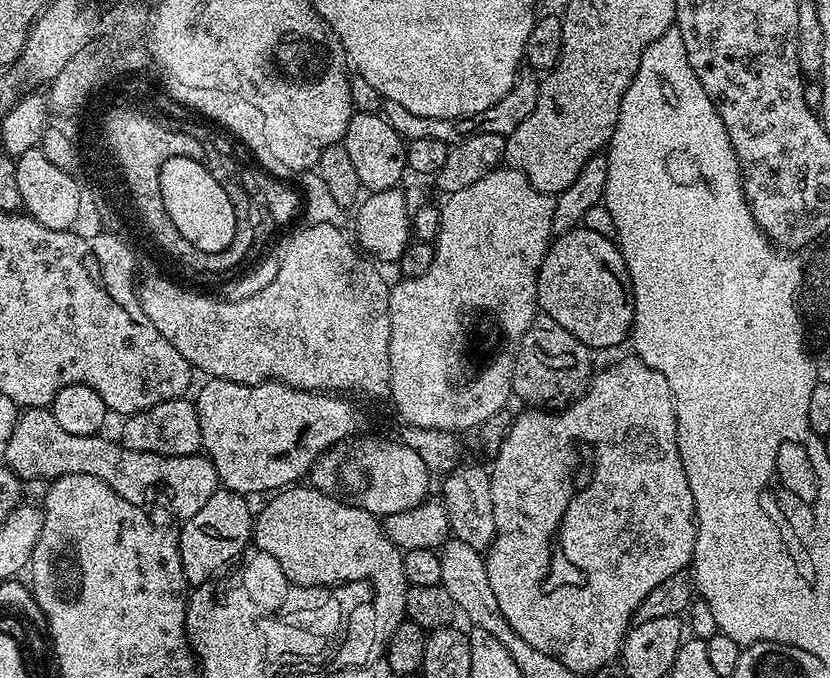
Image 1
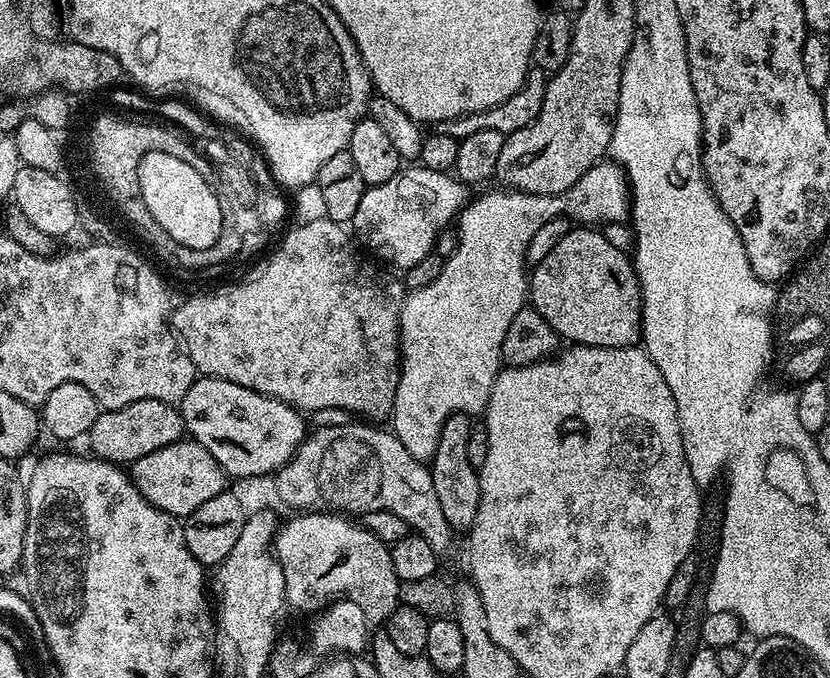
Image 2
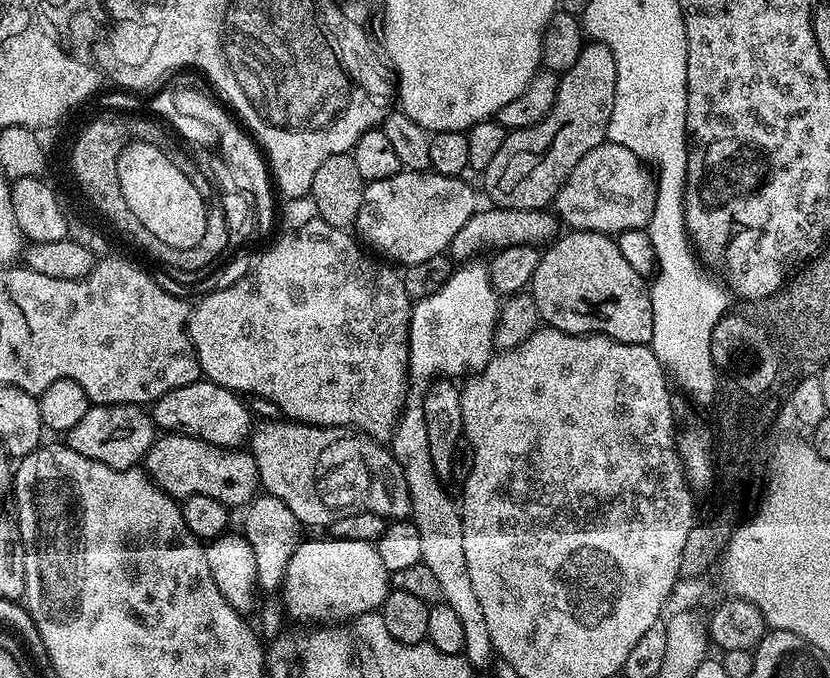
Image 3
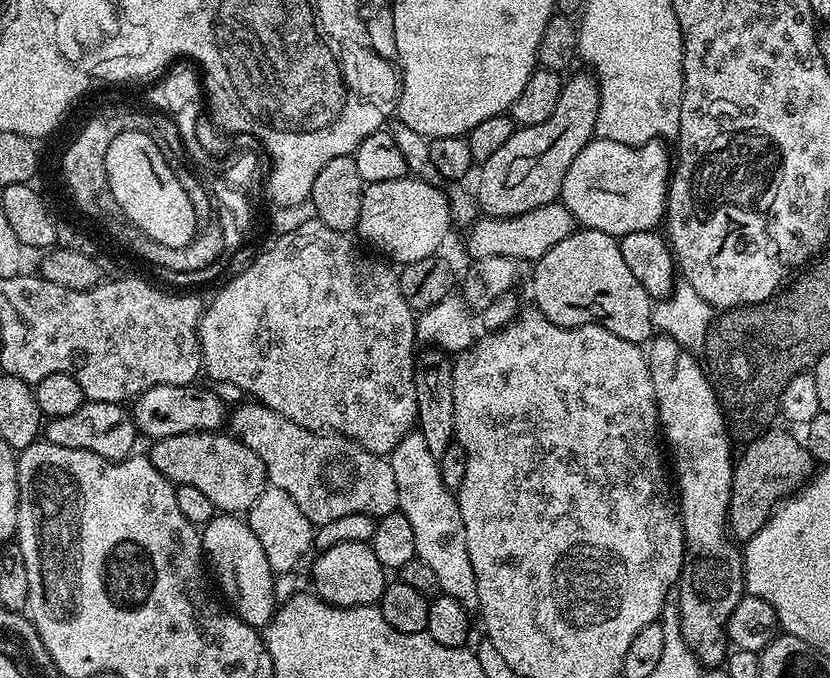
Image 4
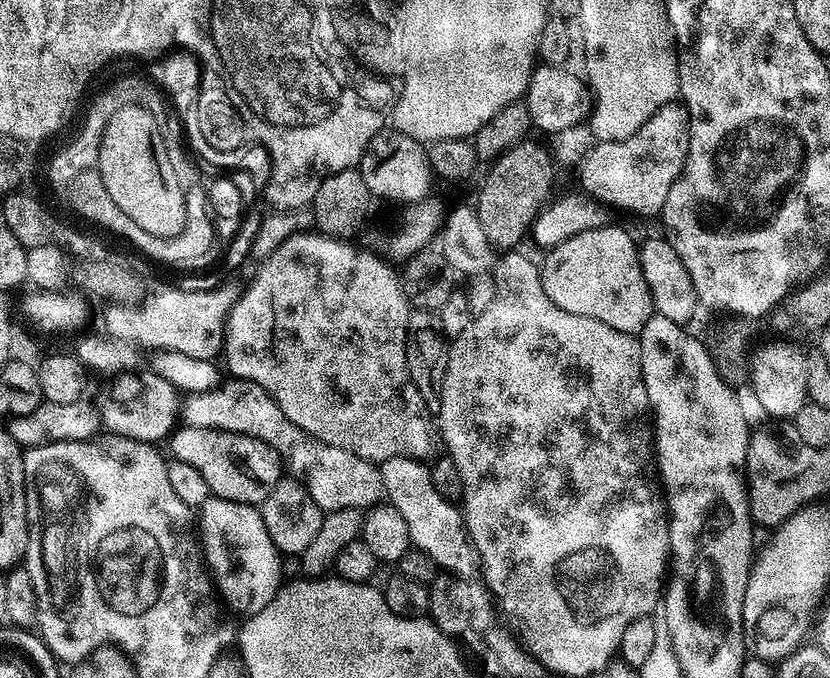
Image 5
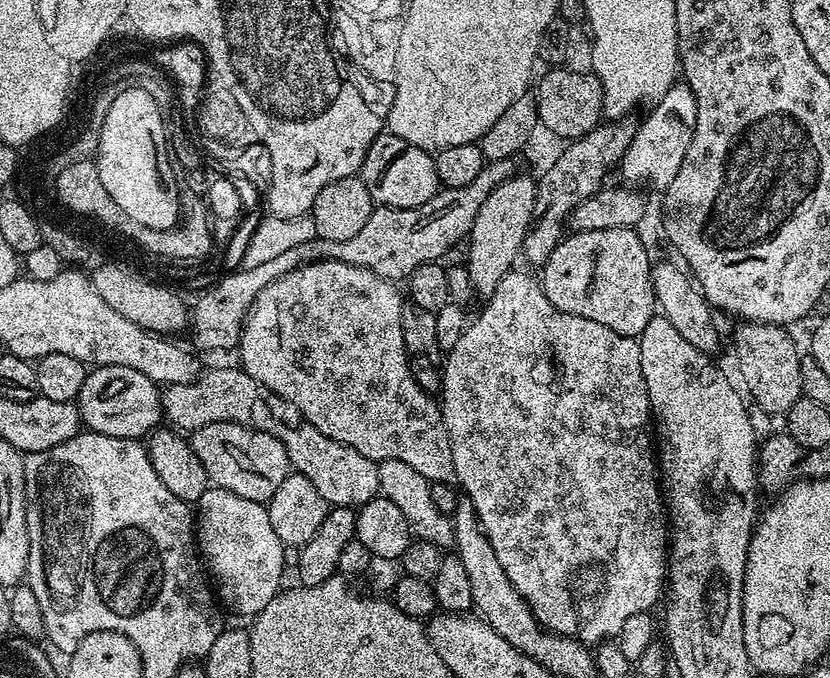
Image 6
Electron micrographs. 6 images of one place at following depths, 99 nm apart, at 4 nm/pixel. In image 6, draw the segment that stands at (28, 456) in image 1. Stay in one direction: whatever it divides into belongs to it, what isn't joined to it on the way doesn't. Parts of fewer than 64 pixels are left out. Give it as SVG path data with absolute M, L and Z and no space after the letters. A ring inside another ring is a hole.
M210 422L210 426L191 433L190 443L209 481L215 487L230 490L230 494L238 494L238 498L267 502L290 474L286 446L270 434L238 422Z

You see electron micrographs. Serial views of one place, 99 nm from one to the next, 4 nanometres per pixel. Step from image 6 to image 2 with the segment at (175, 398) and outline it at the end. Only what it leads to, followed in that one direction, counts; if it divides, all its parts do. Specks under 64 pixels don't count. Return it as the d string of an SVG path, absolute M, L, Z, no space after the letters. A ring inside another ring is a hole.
M368 422L352 423L356 424L332 424L329 428L320 428L317 432L309 431L305 435L290 462L275 473L276 492L280 495L281 502L296 508L292 510L351 514L356 518L363 517L365 512L390 510L390 514L398 514L398 518L407 522L415 535L426 538L426 542L434 546L437 554L444 554L452 544L454 530L442 515L438 494L434 494L429 465L414 458L414 454L410 454L410 450L406 450L406 446L402 446L402 442L398 442L398 438L387 427L373 426Z

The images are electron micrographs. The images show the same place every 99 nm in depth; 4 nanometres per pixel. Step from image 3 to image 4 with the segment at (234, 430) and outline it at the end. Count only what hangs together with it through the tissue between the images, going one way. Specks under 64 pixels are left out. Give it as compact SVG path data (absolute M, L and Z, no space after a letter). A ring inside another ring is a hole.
M154 386L136 397L130 411L136 431L141 437L149 436L155 442L187 432L215 432L226 424L226 405L212 393L211 387L197 386Z

